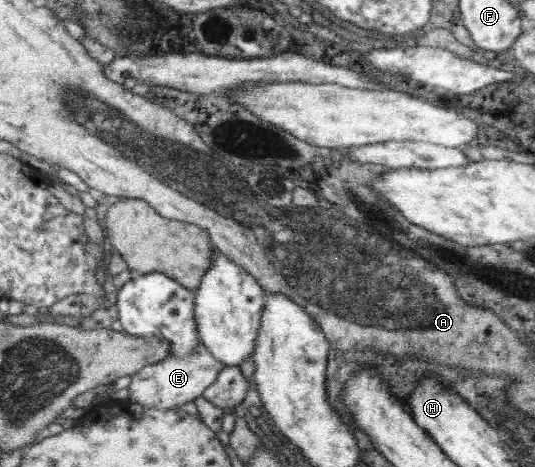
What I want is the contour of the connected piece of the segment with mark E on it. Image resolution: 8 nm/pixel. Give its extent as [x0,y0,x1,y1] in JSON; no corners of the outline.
[128,344,225,410]

